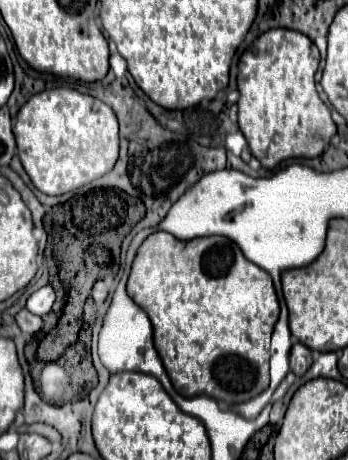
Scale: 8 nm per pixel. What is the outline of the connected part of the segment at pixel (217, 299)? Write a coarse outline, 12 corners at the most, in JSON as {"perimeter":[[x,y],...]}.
{"perimeter":[[154,232],[126,290],[178,394],[268,388],[280,306],[222,236]]}

